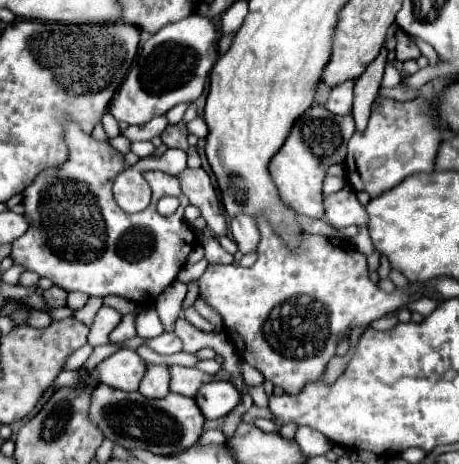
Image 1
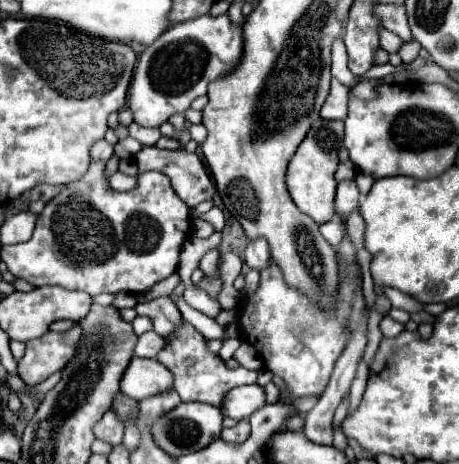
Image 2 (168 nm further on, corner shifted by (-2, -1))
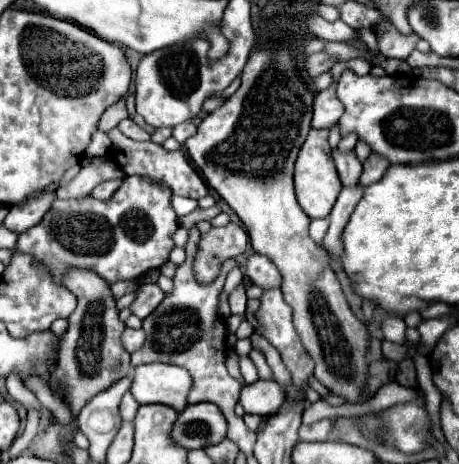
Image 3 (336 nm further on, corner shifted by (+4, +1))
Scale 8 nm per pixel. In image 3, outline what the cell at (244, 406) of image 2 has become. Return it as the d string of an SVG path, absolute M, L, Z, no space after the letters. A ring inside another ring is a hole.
M258 379L252 385L246 385L240 393L240 403L246 413L256 415L272 415L276 413L286 399L284 387L276 381L262 381Z

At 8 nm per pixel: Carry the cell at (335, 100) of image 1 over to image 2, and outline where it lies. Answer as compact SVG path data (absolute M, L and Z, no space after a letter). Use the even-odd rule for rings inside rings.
M332 79L332 89L330 89L330 95L328 95L320 115L324 119L346 119L348 93L350 93L350 89L346 85L342 85L338 79Z

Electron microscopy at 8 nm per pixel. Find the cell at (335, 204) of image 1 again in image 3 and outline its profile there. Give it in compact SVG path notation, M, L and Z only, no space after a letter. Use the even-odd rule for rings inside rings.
M332 149L332 157L334 157L334 163L336 163L336 169L340 173L340 181L344 187L352 187L358 183L360 179L360 173L362 173L362 163L360 159L356 157L354 151L348 151L348 153L342 153L338 149Z

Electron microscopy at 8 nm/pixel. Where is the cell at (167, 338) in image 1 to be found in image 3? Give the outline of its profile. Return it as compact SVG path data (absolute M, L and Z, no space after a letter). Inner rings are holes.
M126 327L126 331L122 333L122 345L128 353L134 353L136 349L140 349L140 345L144 345L144 333L142 329L130 329Z

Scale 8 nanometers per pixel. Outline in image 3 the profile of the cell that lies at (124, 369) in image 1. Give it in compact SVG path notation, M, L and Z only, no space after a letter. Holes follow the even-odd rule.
M148 363L136 367L130 391L140 405L160 403L180 413L188 405L190 389L192 377L184 367L166 363Z

